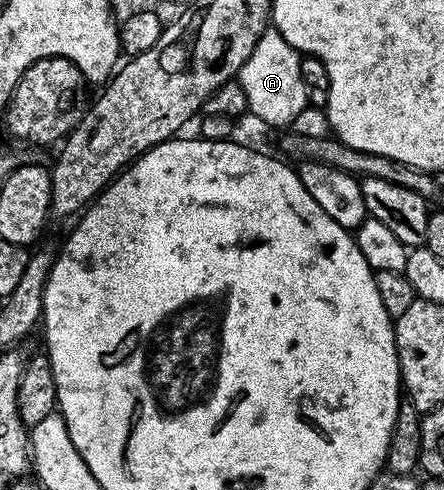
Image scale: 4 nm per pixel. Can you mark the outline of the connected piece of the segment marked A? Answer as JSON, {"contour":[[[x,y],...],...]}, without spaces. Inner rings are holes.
{"contour":[[[270,25],[259,37],[251,57],[242,65],[239,81],[243,85],[243,93],[247,93],[248,114],[254,115],[261,123],[269,127],[285,129],[295,121],[300,111],[310,102],[310,92],[304,83],[302,56]]]}

